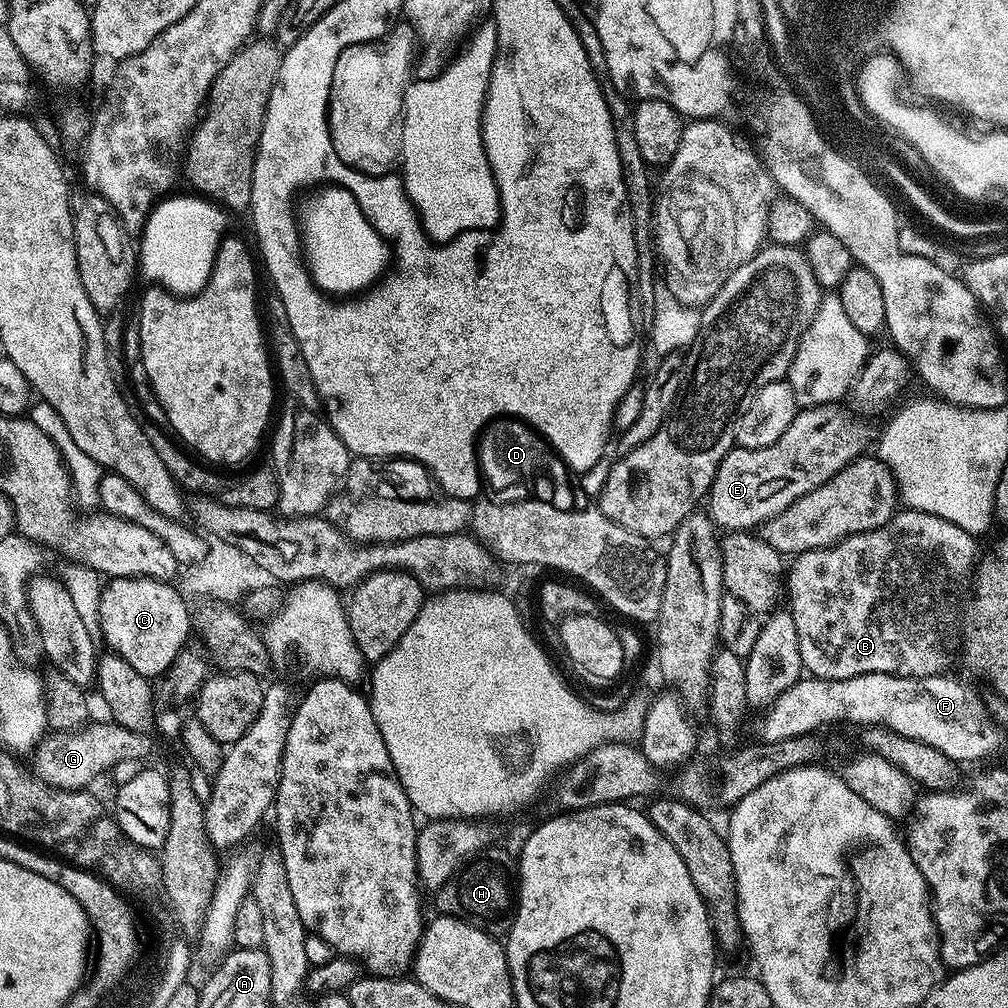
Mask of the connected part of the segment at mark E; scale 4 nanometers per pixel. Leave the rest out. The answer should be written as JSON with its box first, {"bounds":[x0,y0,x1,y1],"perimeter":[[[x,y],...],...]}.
{"bounds":[706,406,862,533],"perimeter":[[[821,406],[797,411],[794,422],[786,426],[786,434],[782,434],[782,438],[778,438],[774,446],[762,446],[758,450],[729,447],[728,453],[716,467],[714,482],[709,486],[706,497],[706,512],[715,527],[720,530],[724,528],[725,533],[759,529],[770,518],[782,514],[786,506],[834,478],[838,470],[842,470],[850,461],[861,455],[862,448],[856,445],[856,424],[847,420],[838,409],[836,406]]]}

